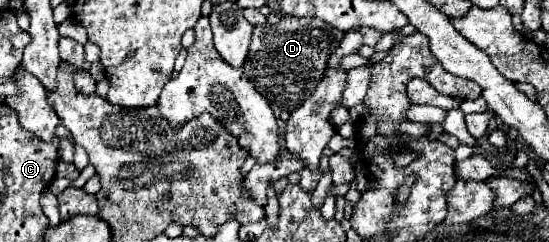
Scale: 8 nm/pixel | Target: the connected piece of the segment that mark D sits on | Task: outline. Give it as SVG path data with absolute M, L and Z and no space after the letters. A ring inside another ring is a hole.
M285 16L275 26L267 24L253 28L243 72L267 98L267 102L287 102L289 108L295 108L303 102L303 98L307 98L307 94L311 94L311 90L315 90L319 78L323 78L327 58L335 52L341 40L343 32L319 18Z

